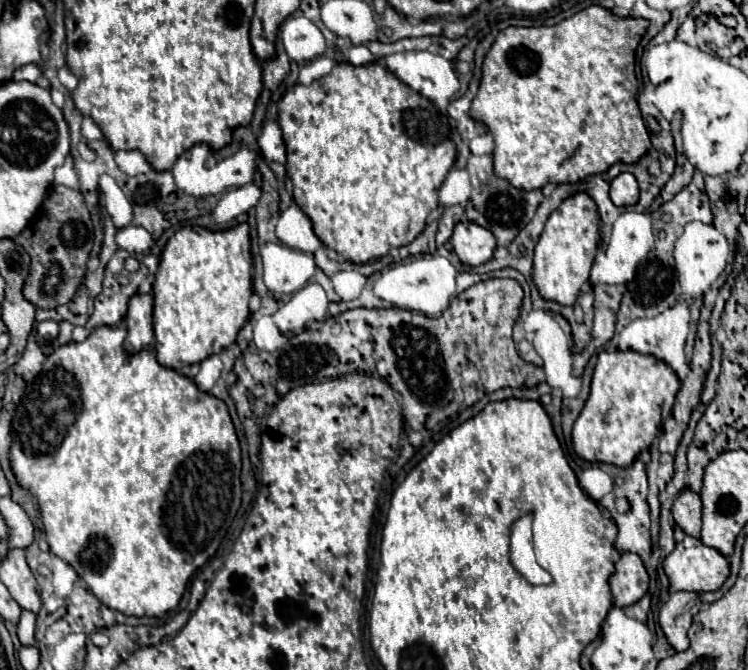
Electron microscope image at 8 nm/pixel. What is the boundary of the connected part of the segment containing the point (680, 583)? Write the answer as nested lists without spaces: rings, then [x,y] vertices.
[[[685,535],[685,539],[677,543],[677,547],[665,557],[663,569],[675,591],[695,591],[695,593],[715,591],[729,577],[729,561],[715,549],[703,545],[699,539],[689,537],[689,535]]]

